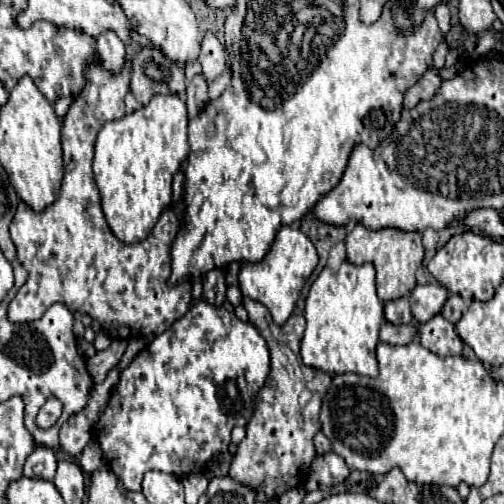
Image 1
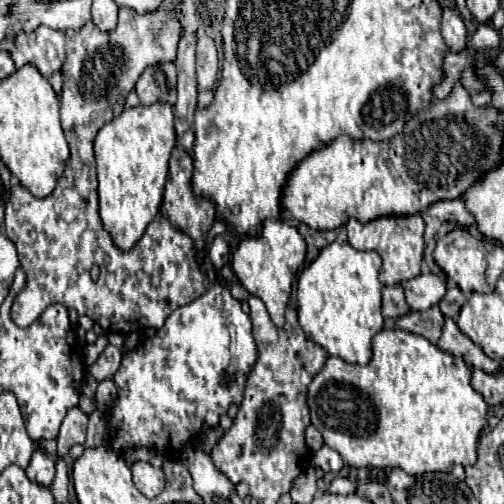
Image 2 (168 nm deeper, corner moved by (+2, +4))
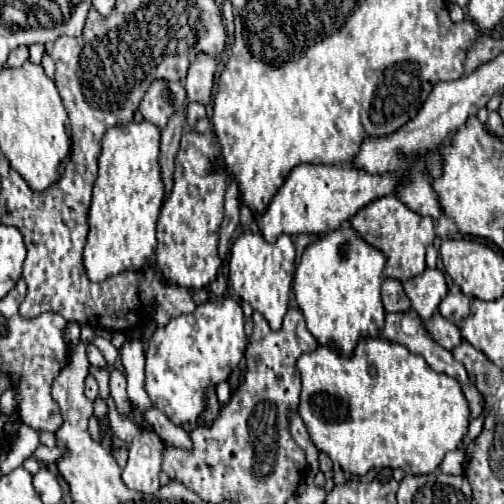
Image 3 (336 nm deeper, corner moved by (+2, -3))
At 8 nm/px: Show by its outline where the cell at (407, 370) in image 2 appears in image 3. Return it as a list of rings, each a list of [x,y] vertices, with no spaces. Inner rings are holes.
[[[368,337],[356,345],[352,355],[340,355],[330,345],[318,345],[314,351],[300,357],[296,367],[302,377],[298,413],[316,449],[336,461],[344,473],[366,475],[368,469],[378,469],[378,465],[392,469],[400,467],[412,475],[436,473],[444,455],[458,449],[468,431],[470,411],[460,385],[452,377],[436,373],[422,355],[408,351],[400,343]]]

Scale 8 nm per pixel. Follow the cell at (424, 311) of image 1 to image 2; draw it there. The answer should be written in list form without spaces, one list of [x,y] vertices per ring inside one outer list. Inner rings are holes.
[[[420,274],[402,284],[410,310],[422,312],[438,304],[446,294],[446,282],[436,274]]]

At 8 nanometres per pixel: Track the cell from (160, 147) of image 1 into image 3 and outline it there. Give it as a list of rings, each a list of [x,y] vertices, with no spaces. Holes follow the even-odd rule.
[[[130,121],[106,131],[88,209],[90,231],[82,257],[90,281],[100,283],[122,271],[140,271],[156,253],[156,221],[164,201],[158,151],[160,129],[148,121]]]

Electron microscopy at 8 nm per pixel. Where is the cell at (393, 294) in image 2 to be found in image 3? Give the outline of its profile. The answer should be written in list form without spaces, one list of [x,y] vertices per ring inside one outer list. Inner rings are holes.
[[[384,279],[382,283],[382,301],[388,313],[410,311],[410,299],[404,293],[404,287],[398,279]]]

